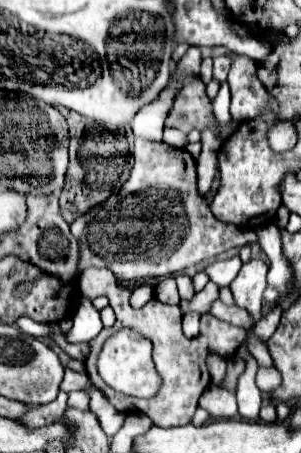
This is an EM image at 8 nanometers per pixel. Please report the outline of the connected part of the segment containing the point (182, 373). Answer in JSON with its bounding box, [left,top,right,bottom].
[77,268,247,428]

